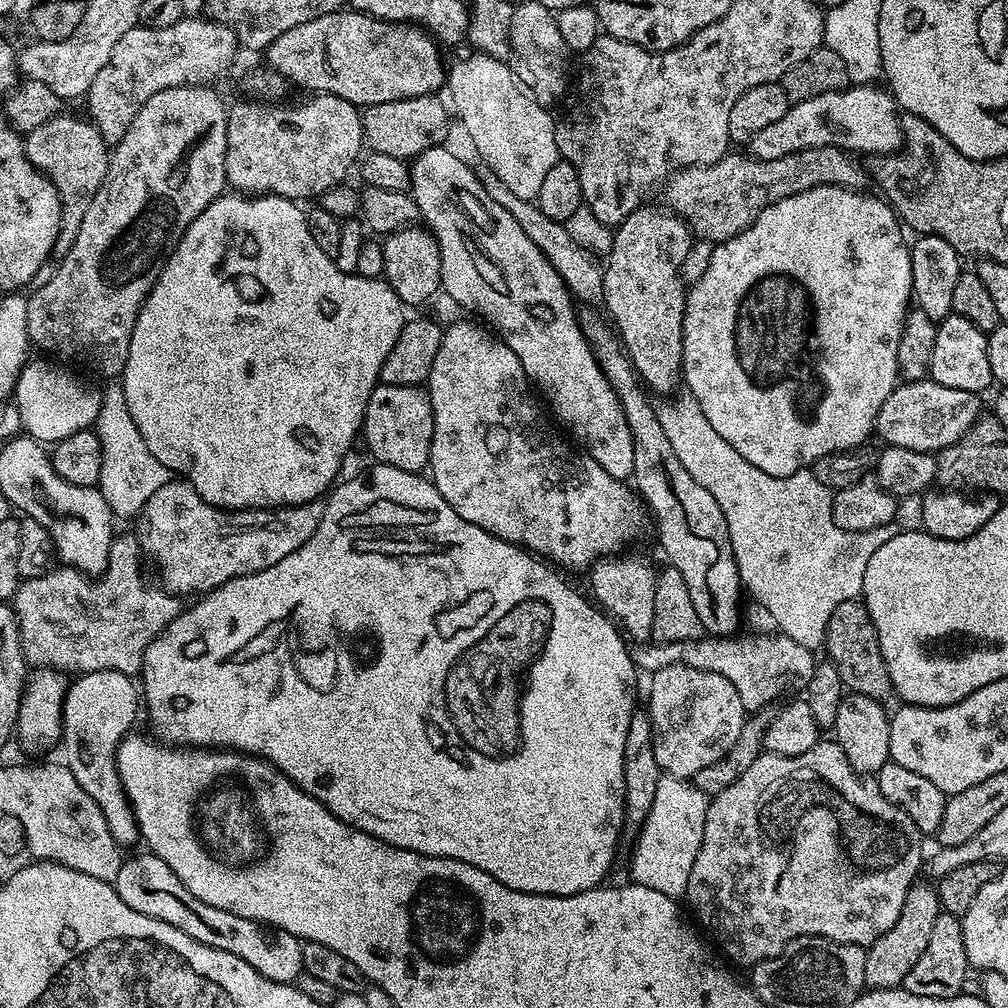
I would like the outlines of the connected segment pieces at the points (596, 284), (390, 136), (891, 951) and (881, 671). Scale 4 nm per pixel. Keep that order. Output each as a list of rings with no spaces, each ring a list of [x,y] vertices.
[[[479,163],[475,167],[475,171],[490,200],[498,203],[513,215],[514,220],[518,222],[518,226],[522,227],[526,236],[546,254],[547,260],[558,270],[559,276],[564,280],[573,297],[579,303],[588,306],[599,303],[604,296],[604,268],[599,255],[574,242],[563,221],[546,217],[546,214],[542,214],[540,208],[533,201],[520,199],[516,194],[511,194],[510,190],[499,180],[498,174],[495,174],[494,170]]]
[[[433,94],[430,96],[419,96],[418,98],[402,98],[398,102],[382,102],[381,104],[369,104],[367,107],[363,109],[362,119],[364,122],[364,144],[367,145],[369,149],[373,152],[381,152],[382,154],[394,154],[394,158],[398,158],[399,160],[403,160],[405,162],[411,161],[416,156],[422,154],[426,150],[430,150],[432,147],[438,147],[445,143],[448,136],[448,116],[450,120],[450,112],[446,107],[444,109],[444,104],[440,101],[441,97],[439,95]]]
[[[917,882],[910,886],[906,894],[906,902],[902,906],[902,914],[882,938],[866,948],[866,974],[864,975],[865,989],[874,988],[899,988],[903,985],[906,974],[914,970],[914,962],[922,958],[922,953],[930,942],[930,934],[934,930],[934,922],[941,912],[940,893],[923,882]]]
[[[863,599],[847,600],[834,610],[828,628],[824,632],[823,647],[828,648],[827,659],[833,660],[842,674],[842,682],[848,692],[866,694],[866,698],[874,698],[881,702],[893,699],[894,689],[890,670],[882,658],[882,650],[878,642],[878,630],[874,630],[874,622],[868,613]]]

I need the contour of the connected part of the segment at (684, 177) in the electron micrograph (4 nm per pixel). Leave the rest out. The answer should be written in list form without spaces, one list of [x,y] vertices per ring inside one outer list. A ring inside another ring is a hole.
[[[811,148],[786,154],[786,158],[756,160],[741,154],[723,156],[713,164],[699,164],[673,172],[662,185],[663,207],[683,216],[699,239],[719,242],[729,240],[756,221],[758,214],[790,194],[802,194],[814,186],[833,184],[853,190],[863,189],[866,172],[855,164],[853,157],[842,148]]]

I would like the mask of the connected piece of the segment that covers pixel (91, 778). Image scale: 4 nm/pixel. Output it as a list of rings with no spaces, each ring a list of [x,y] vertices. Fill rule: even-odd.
[[[98,670],[77,675],[68,687],[64,700],[64,731],[62,733],[63,763],[74,774],[78,786],[98,802],[102,818],[110,829],[110,838],[128,850],[131,844],[139,845],[140,827],[128,795],[124,792],[122,778],[118,774],[116,752],[124,737],[133,731],[132,723],[142,712],[142,692],[137,681],[118,670]]]

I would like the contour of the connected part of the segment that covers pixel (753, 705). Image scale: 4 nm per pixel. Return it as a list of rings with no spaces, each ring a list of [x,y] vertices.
[[[705,634],[690,642],[662,642],[655,646],[636,646],[631,649],[632,662],[641,673],[651,674],[666,666],[685,664],[694,670],[706,670],[722,674],[738,690],[745,713],[763,712],[779,696],[791,688],[807,685],[818,663],[813,649],[798,646],[794,638],[773,634],[773,636],[713,636]]]

